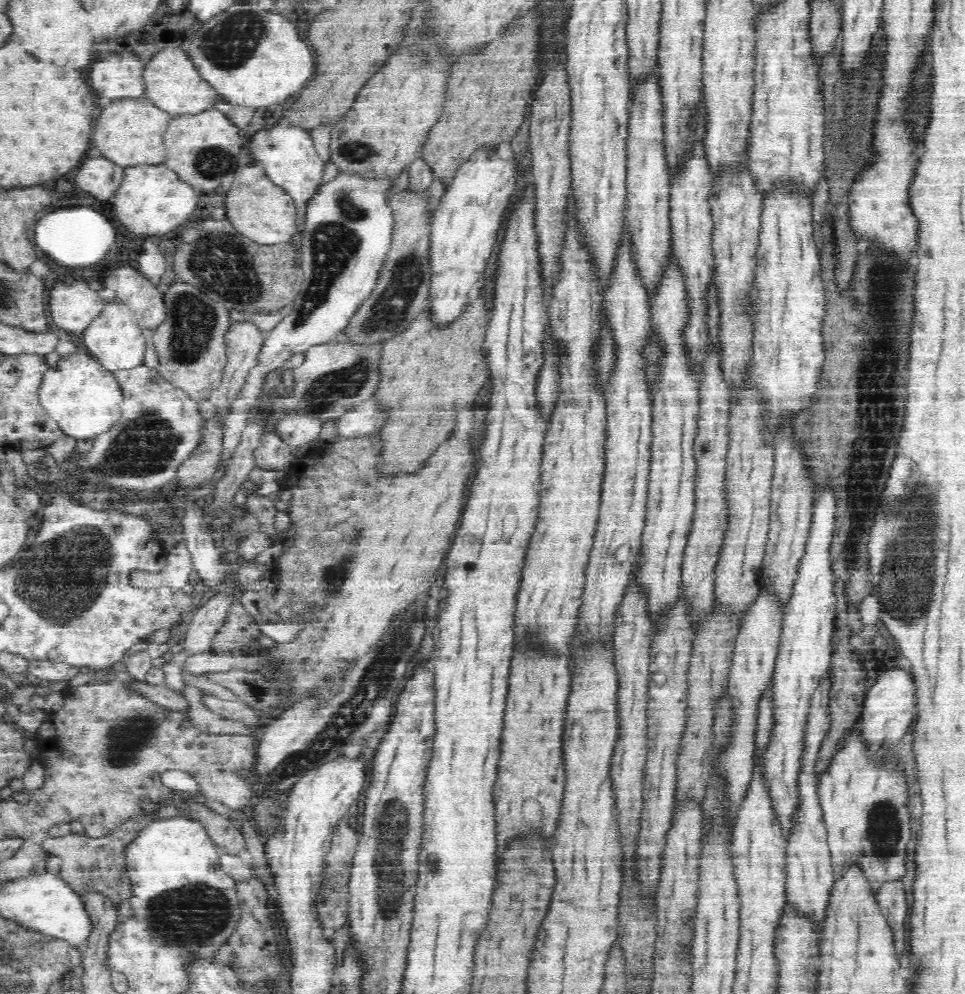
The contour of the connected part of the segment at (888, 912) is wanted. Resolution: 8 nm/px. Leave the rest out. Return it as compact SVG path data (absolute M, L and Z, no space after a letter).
M902 882L890 883L881 888L880 894L875 896L878 902L880 915L886 916L886 924L890 927L890 932L894 934L894 954L902 956L906 950L906 914L908 914L908 904L906 892Z

